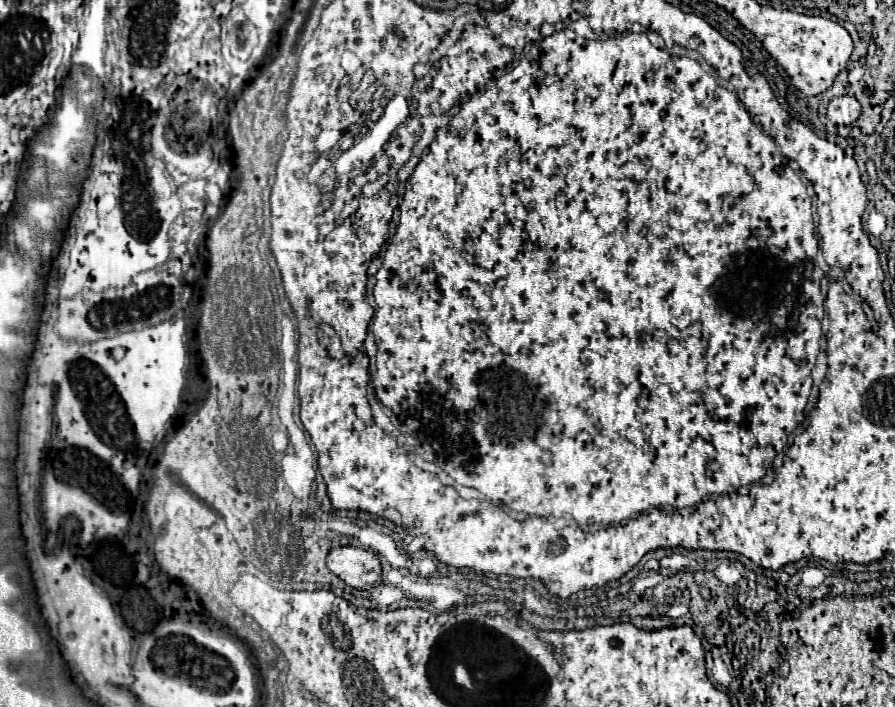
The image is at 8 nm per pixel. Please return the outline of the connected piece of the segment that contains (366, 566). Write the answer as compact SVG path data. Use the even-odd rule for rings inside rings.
M335 547L327 555L327 567L355 589L373 589L381 583L379 557L361 547Z

